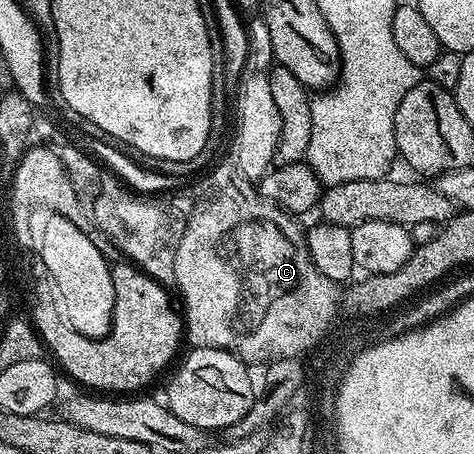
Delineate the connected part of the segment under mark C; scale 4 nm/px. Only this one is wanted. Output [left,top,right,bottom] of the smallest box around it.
[175,184,343,366]

